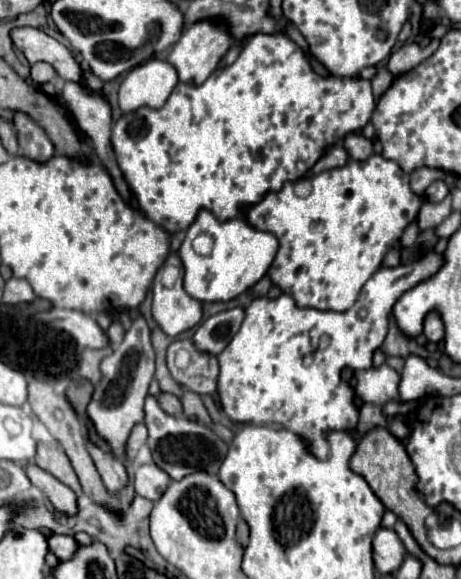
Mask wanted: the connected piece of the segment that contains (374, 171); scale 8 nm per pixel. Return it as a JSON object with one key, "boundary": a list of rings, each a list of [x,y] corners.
{"boundary":[[[371,155],[367,161],[347,161],[345,167],[323,171],[311,177],[313,191],[307,197],[293,193],[293,183],[287,181],[281,191],[269,191],[265,197],[251,205],[245,219],[259,231],[273,233],[279,241],[279,251],[267,271],[273,285],[281,287],[283,293],[291,295],[299,307],[311,307],[319,311],[347,311],[367,277],[381,267],[385,253],[395,247],[405,227],[417,217],[421,197],[409,187],[409,175],[399,169],[395,161]]]}

